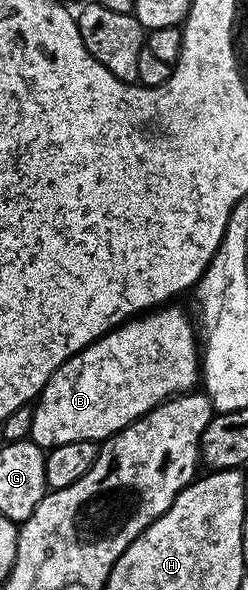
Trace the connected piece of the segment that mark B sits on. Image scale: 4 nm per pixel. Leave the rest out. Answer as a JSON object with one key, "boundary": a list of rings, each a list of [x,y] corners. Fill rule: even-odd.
{"boundary":[[[161,306],[143,313],[139,318],[125,320],[90,346],[74,354],[62,366],[58,366],[32,408],[31,440],[45,450],[62,446],[66,442],[103,442],[157,408],[162,401],[193,391],[202,376],[198,332],[194,327],[193,317],[191,320],[182,309],[172,307],[176,306]]]}

